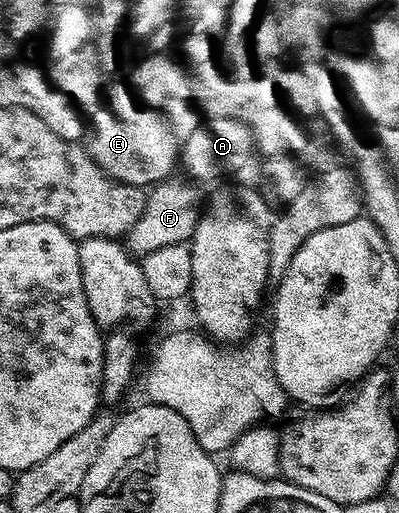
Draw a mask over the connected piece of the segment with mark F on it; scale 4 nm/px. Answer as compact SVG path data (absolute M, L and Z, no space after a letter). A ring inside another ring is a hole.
M185 179L173 180L158 181L146 192L139 223L135 223L135 227L131 227L131 231L123 238L125 248L137 259L147 256L151 251L159 251L159 247L186 244L193 236L203 212L203 197L201 201L201 193L197 190L200 188Z

